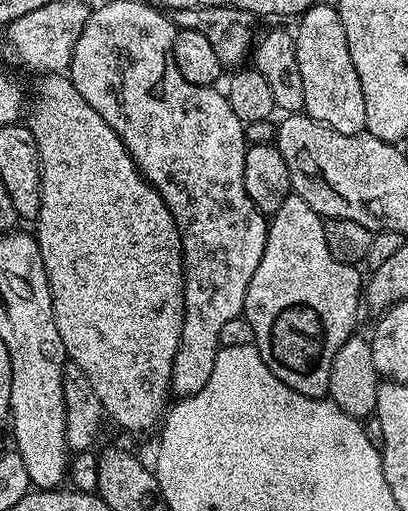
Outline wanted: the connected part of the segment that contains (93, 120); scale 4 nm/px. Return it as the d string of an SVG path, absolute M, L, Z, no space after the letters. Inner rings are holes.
M47 74L41 81L42 87L40 89L40 99L38 101L38 108L28 118L28 124L32 135L36 139L36 147L38 148L38 160L42 162L42 198L40 199L40 211L38 212L38 219L36 222L36 240L40 247L40 255L44 259L44 271L48 275L48 283L50 284L50 294L52 295L52 311L56 315L56 331L60 331L60 339L66 348L66 355L69 360L76 363L76 367L80 367L80 371L84 371L84 375L88 375L88 383L92 383L92 387L96 391L96 395L100 395L100 403L104 410L105 416L110 417L122 429L127 429L130 433L146 433L154 424L157 426L163 420L164 414L168 409L168 400L166 396L171 396L172 390L170 388L170 380L172 379L172 371L174 370L174 360L178 354L180 347L180 339L182 338L182 320L184 319L184 279L182 278L182 240L178 234L176 223L172 219L172 215L168 211L168 207L164 203L164 199L152 186L149 181L142 176L141 171L138 170L137 163L132 159L132 155L124 147L124 143L120 139L120 135L116 135L116 131L112 131L112 127L108 127L108 123L104 123L104 119L91 106L88 101L80 95L76 87L71 83L69 76L65 74Z

